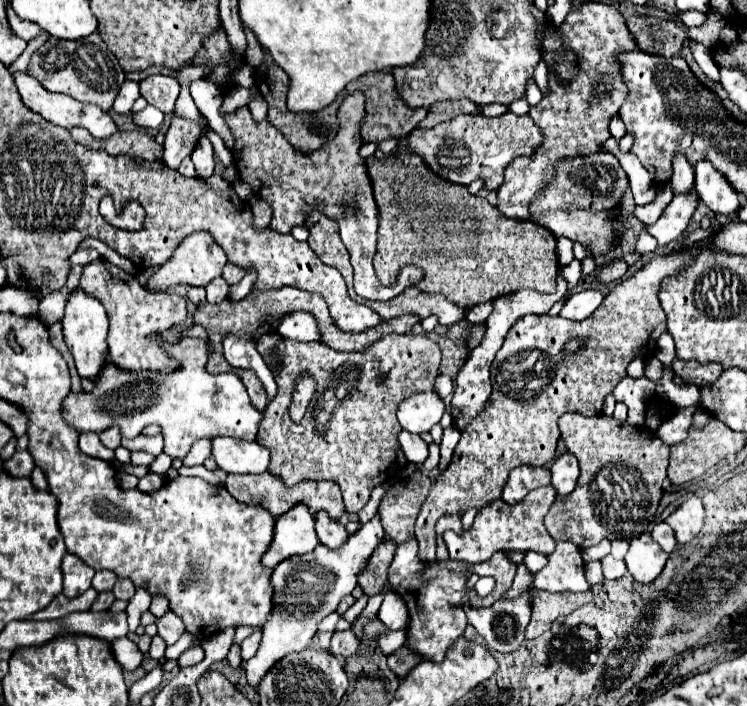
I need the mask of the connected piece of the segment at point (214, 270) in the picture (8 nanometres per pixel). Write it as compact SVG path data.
M194 232L178 244L178 248L174 250L172 258L166 264L156 268L156 272L146 282L146 290L148 292L162 292L162 290L168 290L178 284L206 286L208 282L212 282L214 278L218 278L222 274L222 268L226 262L228 262L226 252L220 246L216 246L216 242L212 240L212 236L208 232Z

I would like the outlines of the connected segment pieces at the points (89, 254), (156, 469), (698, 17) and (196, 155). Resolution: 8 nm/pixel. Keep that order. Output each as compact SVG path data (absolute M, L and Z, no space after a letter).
M80 249L74 252L72 256L70 256L68 263L70 267L76 265L86 266L86 264L91 264L101 258L101 255L95 249Z
M162 452L162 454L158 454L156 460L148 466L148 472L152 472L152 474L166 474L166 470L170 468L170 464L172 464L172 458Z
M686 10L686 12L676 12L678 20L684 24L684 26L702 26L704 20L706 20L706 14L704 12L698 12L698 10Z
M200 138L196 150L192 152L192 160L202 178L214 174L214 150L212 150L212 144L208 138Z

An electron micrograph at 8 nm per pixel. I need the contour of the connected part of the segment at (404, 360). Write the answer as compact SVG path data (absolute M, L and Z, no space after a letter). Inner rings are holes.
M388 334L372 344L372 348L364 352L336 352L320 342L296 342L296 340L280 340L274 346L272 352L272 372L274 380L278 384L276 396L268 402L264 410L264 420L260 420L260 432L256 434L256 442L264 444L270 454L270 466L268 472L272 476L280 476L284 486L294 486L302 480L334 480L342 488L344 496L344 512L358 514L360 508L368 502L370 492L376 484L382 484L390 480L392 472L396 468L402 468L406 464L406 458L402 454L398 434L402 432L398 420L396 420L396 408L398 404L416 392L432 390L434 380L440 374L440 348L434 340L426 338L424 334ZM300 374L312 374L318 382L316 398L310 402L308 412L304 414L302 422L292 422L288 416L288 404L292 396L292 386L296 376Z

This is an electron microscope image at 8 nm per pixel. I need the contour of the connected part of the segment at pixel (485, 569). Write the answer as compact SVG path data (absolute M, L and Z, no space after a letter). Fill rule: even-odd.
M412 538L396 548L394 560L388 570L388 582L392 586L392 592L396 592L406 602L406 608L410 614L406 646L426 660L440 662L440 660L444 660L448 648L464 634L464 628L468 624L466 614L458 606L458 602L464 596L464 586L466 586L470 574L492 576L496 580L494 594L496 594L496 598L500 598L502 592L506 592L512 586L512 580L516 574L516 564L512 564L504 552L496 552L484 564L468 564L468 562L448 558L442 562L434 560L432 564L426 566L416 556L416 548L418 548L416 538Z

